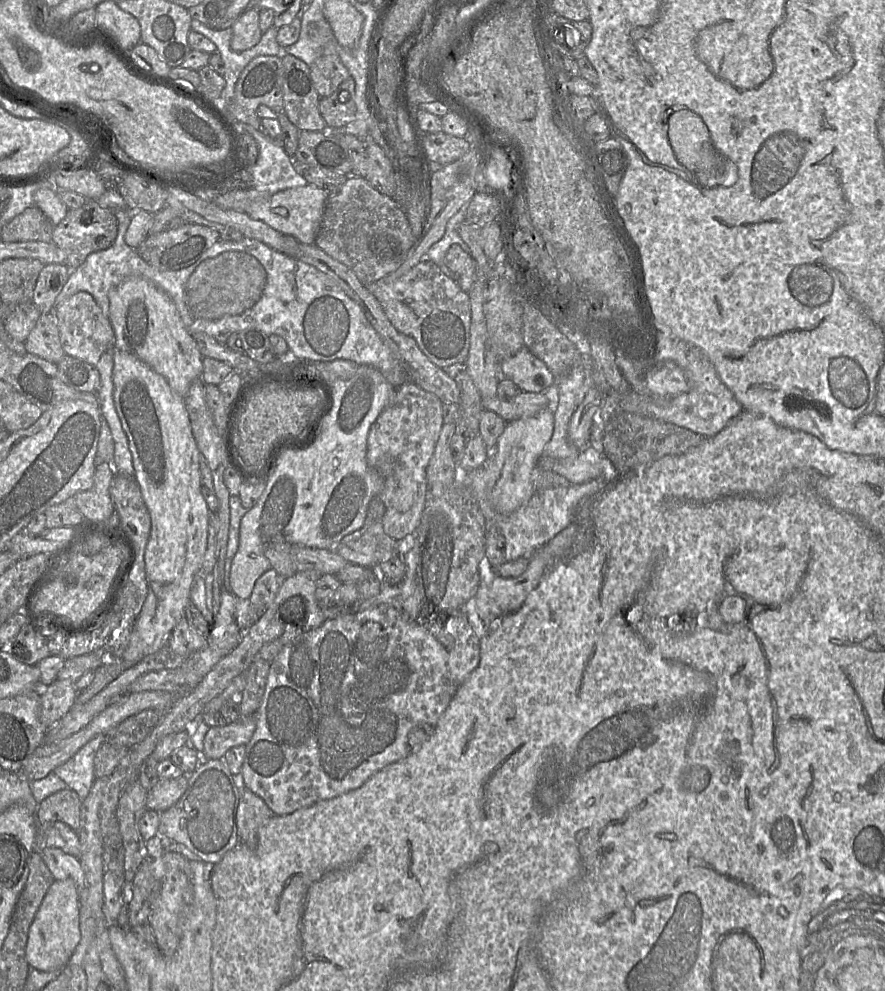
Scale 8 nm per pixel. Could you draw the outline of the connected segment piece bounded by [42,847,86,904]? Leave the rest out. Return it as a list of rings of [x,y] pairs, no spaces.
[[[44,847],[44,849],[42,850],[42,858],[55,880],[72,879],[74,881],[77,892],[79,894],[79,904],[80,904],[80,893],[82,893],[82,891],[86,888],[86,881],[85,881],[85,873],[81,866],[79,858],[69,855],[59,848],[47,848],[47,847]]]

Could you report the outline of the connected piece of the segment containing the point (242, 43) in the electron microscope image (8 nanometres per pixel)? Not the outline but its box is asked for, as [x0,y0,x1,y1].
[230,9,262,52]

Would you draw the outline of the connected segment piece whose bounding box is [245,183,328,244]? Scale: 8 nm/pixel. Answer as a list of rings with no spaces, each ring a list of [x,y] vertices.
[[[307,183],[305,186],[278,191],[265,199],[247,206],[245,213],[252,219],[260,220],[276,231],[294,237],[303,244],[314,244],[328,195]]]

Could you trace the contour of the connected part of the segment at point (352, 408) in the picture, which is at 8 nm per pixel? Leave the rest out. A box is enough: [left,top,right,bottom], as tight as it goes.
[230,365,395,599]

